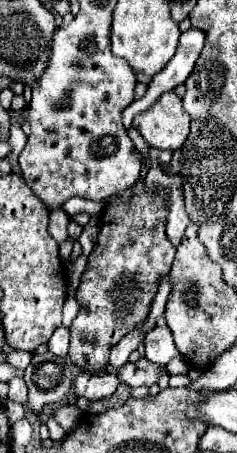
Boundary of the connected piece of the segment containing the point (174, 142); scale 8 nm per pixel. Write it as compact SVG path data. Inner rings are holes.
M166 92L148 112L134 118L132 126L142 134L148 146L160 150L178 150L190 132L190 116L182 108L176 92Z

